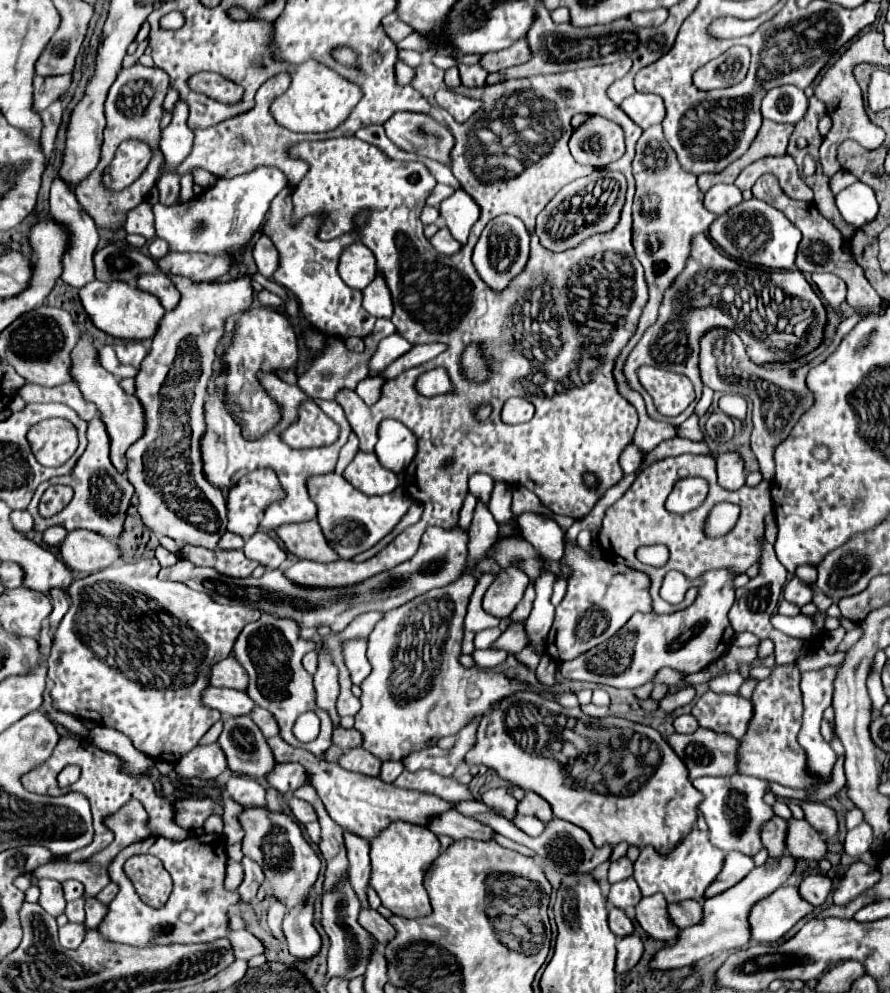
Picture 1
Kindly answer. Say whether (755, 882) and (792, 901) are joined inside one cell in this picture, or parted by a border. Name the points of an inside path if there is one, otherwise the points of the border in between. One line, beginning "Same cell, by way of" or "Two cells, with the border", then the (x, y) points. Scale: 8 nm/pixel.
Two cells, with the border (751, 943), (748, 919), (752, 906), (756, 902), (762, 901), (766, 896), (773, 894), (780, 886), (788, 883)

